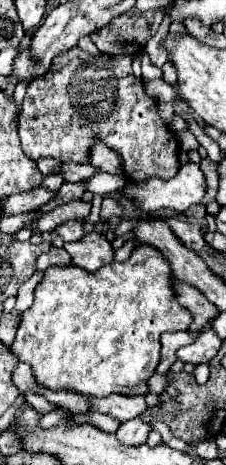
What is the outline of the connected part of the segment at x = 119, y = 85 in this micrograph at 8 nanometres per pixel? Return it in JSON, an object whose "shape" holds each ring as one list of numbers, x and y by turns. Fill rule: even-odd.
{"shape":[[80,47,56,55,48,73,30,81,28,85,22,111,18,115,18,133,22,139,22,151,32,161,38,161,40,157,52,157,62,163,86,163,90,145,104,143,122,157,124,173,136,183,144,183,148,177,174,177,180,167,178,141,160,119,156,101,146,95,142,81,134,77,132,55,88,55],[92,129,100,129,100,135,94,137]]}

